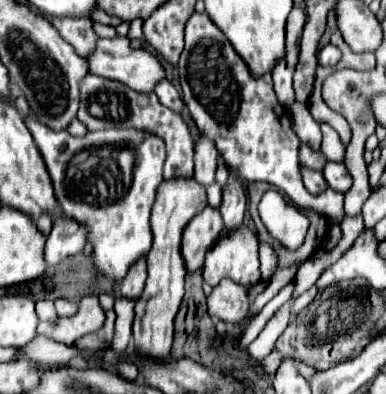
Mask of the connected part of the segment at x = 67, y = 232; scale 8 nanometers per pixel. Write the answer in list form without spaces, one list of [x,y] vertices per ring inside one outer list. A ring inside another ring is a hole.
[[[56,218],[54,228],[46,240],[44,246],[44,262],[48,266],[56,266],[62,262],[62,258],[80,254],[86,244],[86,230],[78,226],[72,218]]]

